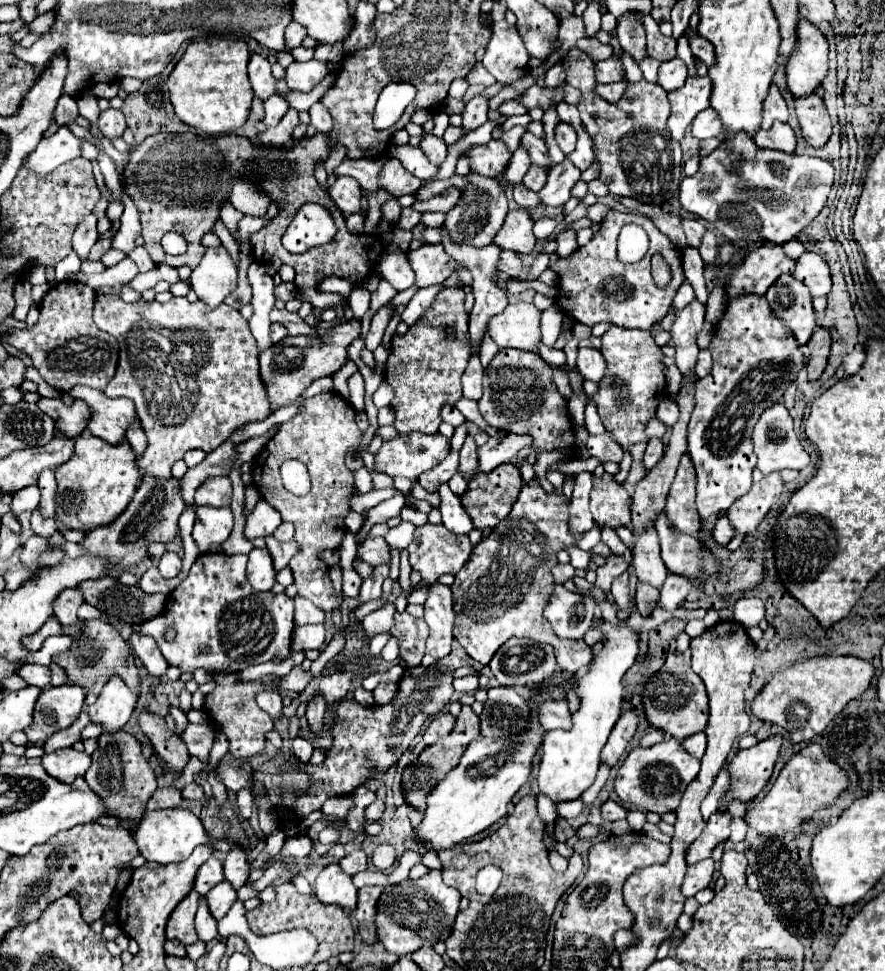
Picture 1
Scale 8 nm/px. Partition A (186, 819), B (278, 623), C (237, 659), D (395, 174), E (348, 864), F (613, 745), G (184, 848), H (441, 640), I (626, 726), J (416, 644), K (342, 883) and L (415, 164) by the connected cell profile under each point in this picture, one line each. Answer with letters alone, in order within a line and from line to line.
A G
B C
D
E
F I
H
J
K
L

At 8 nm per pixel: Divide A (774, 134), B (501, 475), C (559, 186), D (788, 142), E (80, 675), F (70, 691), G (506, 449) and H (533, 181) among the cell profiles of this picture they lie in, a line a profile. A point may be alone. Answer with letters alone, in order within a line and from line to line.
A D
B
C
E
F
G
H

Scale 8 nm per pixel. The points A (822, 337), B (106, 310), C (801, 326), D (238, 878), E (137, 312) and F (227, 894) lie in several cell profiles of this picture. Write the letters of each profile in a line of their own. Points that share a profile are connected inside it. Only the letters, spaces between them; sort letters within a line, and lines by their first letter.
A
B E
C
D
F

